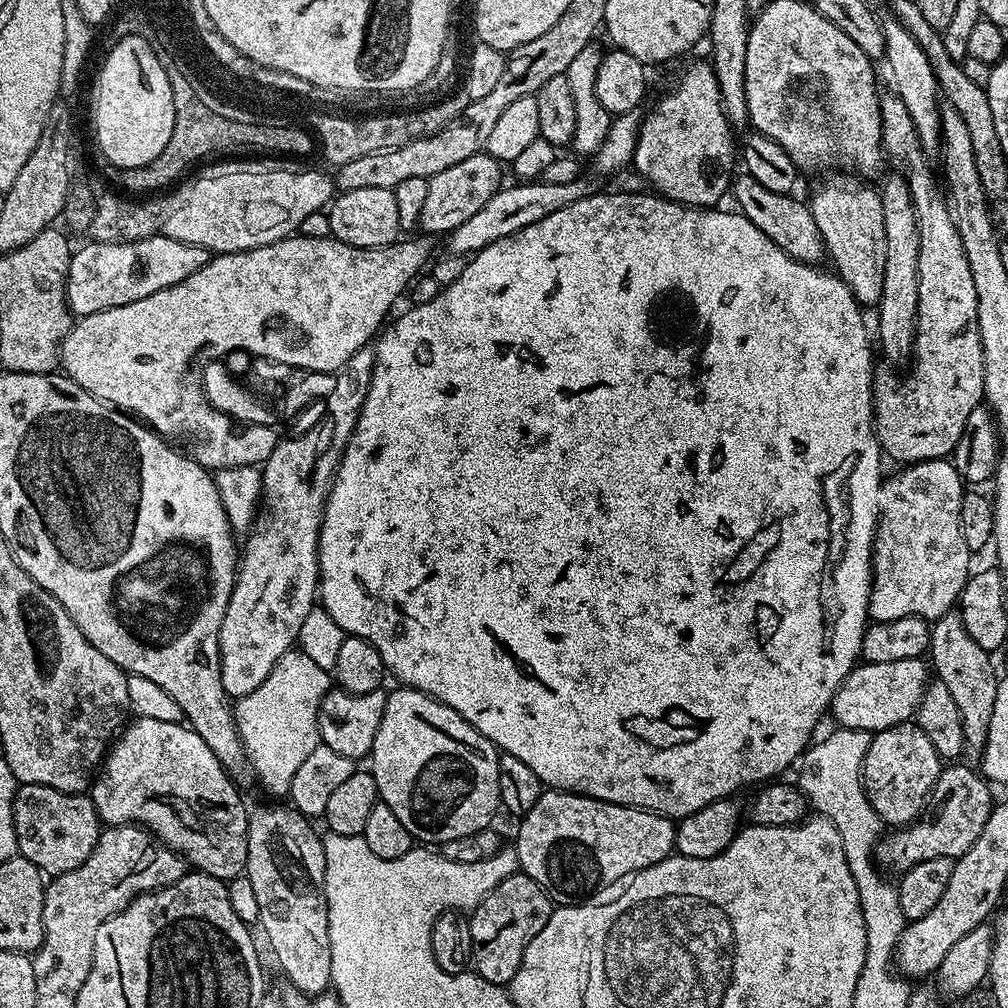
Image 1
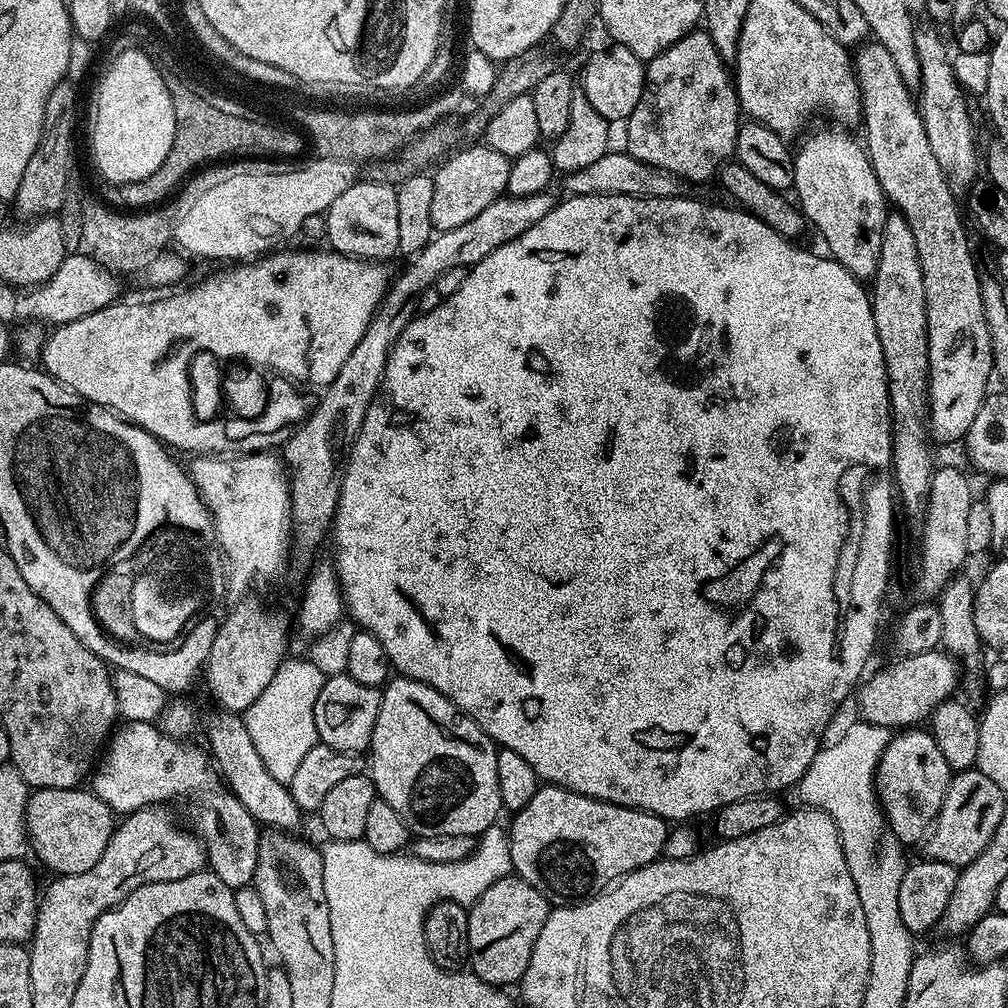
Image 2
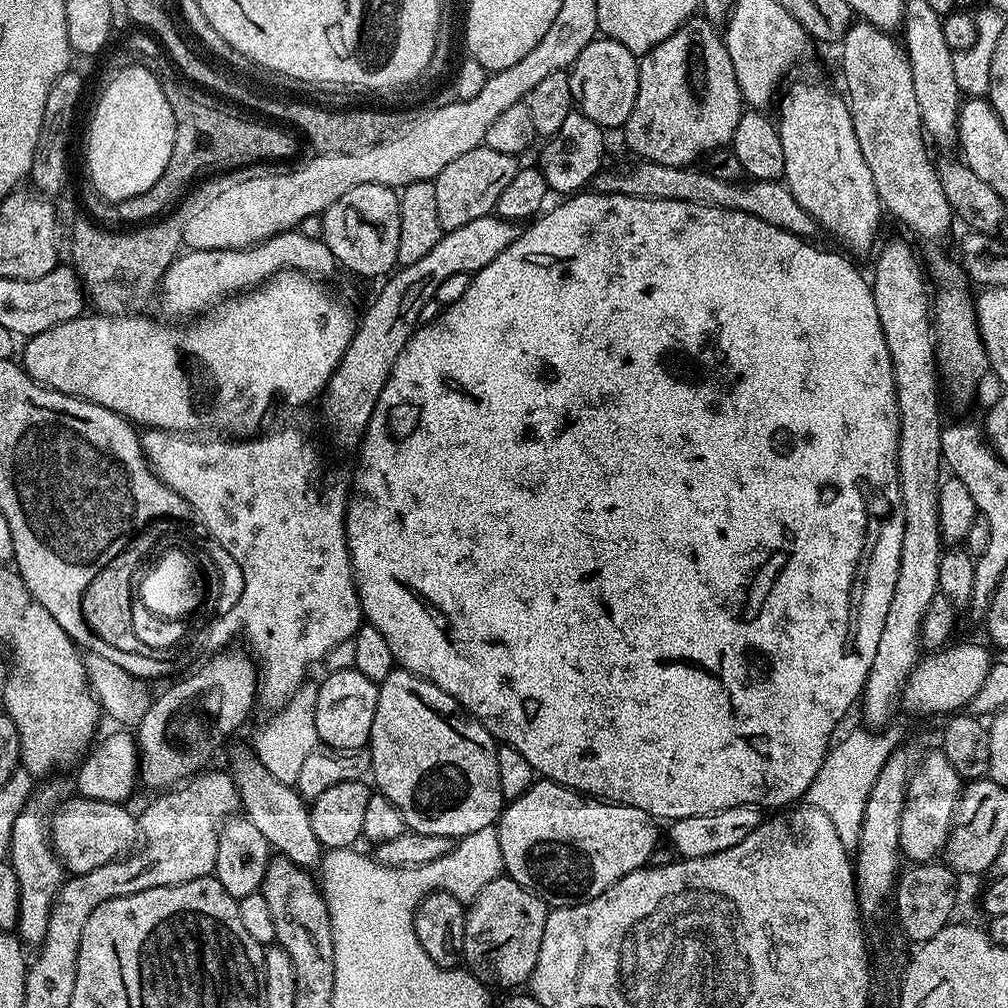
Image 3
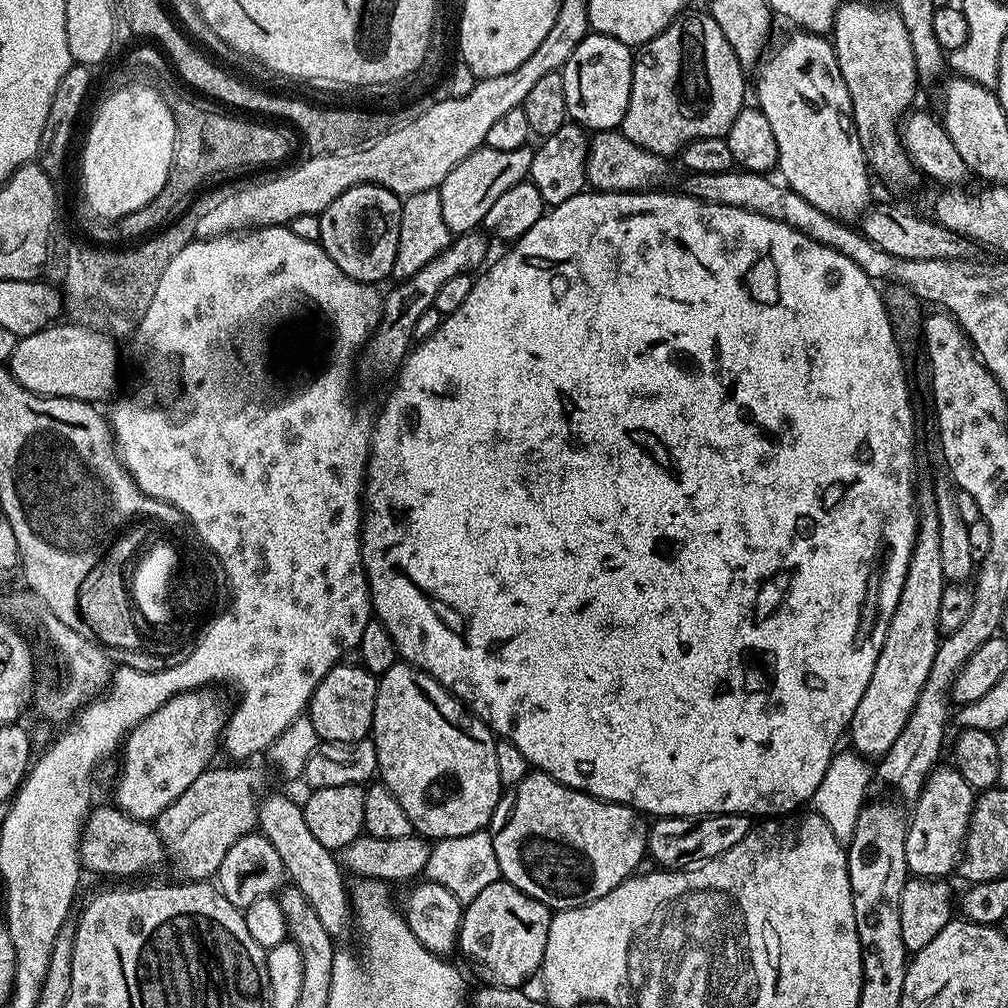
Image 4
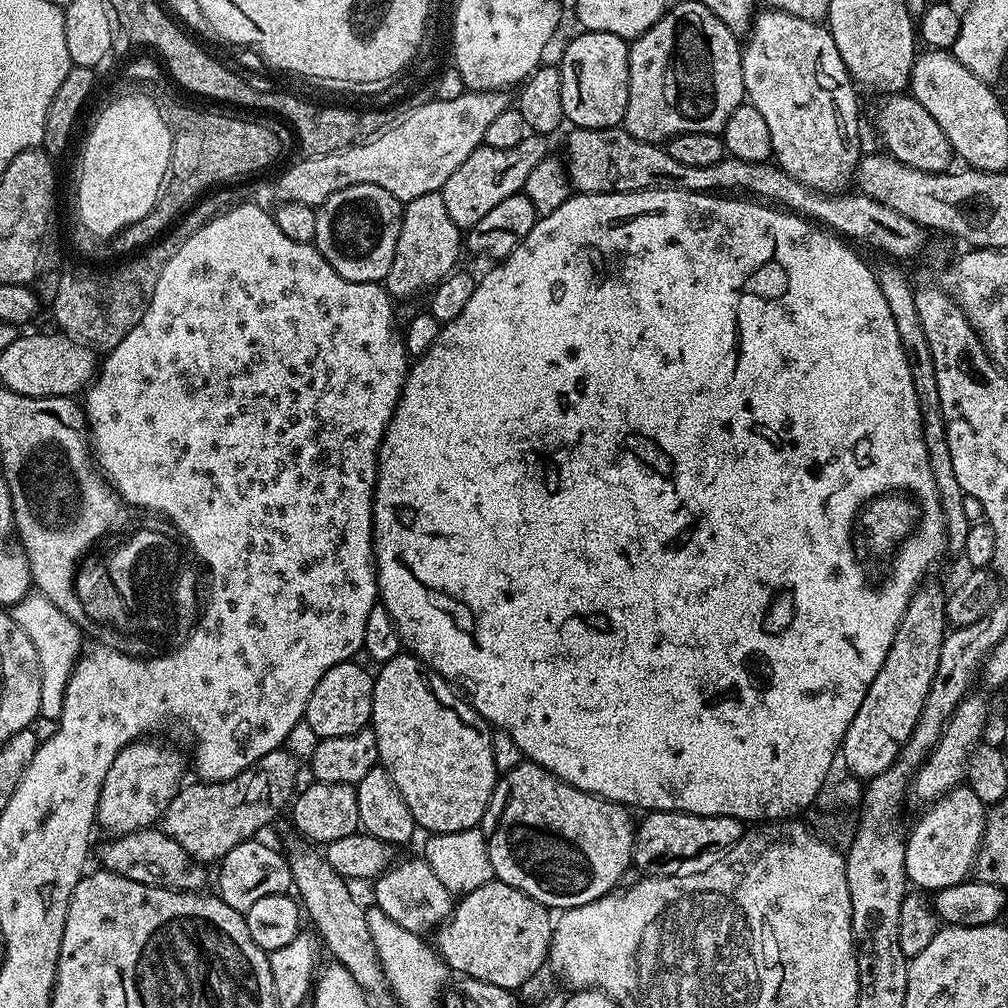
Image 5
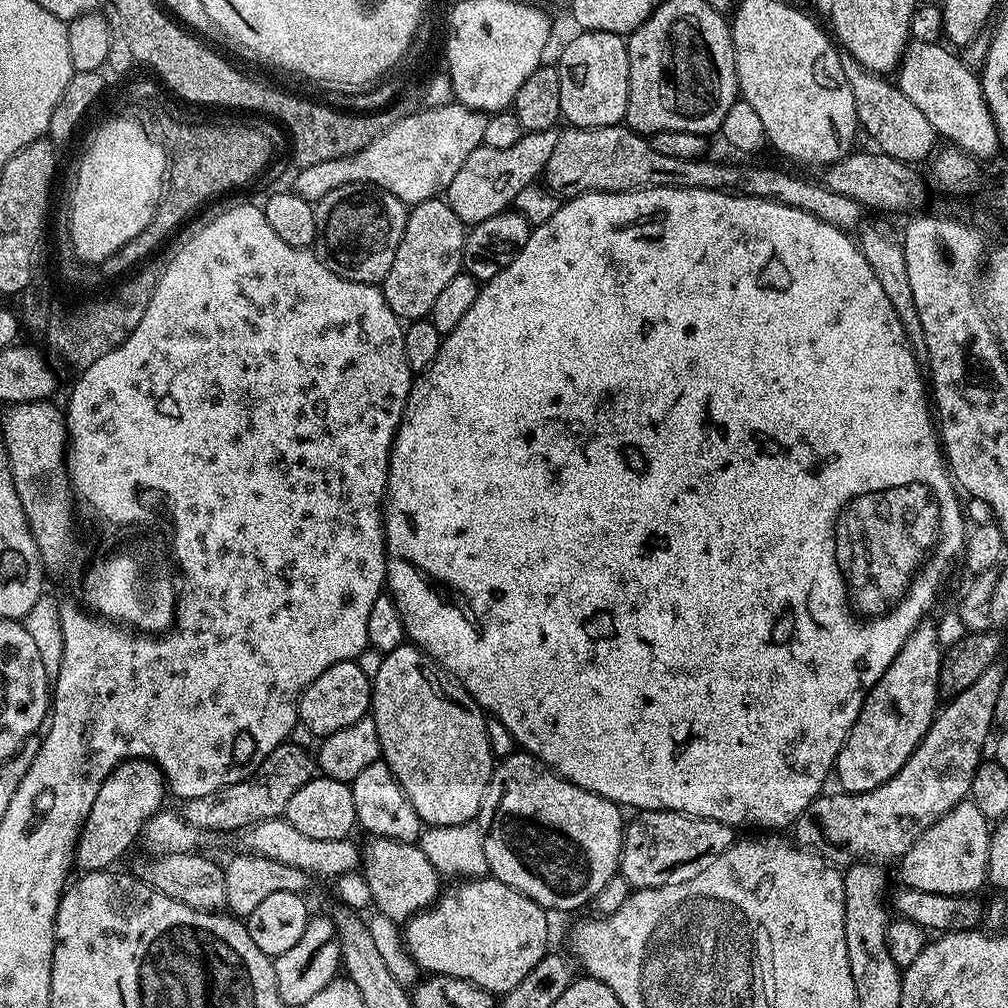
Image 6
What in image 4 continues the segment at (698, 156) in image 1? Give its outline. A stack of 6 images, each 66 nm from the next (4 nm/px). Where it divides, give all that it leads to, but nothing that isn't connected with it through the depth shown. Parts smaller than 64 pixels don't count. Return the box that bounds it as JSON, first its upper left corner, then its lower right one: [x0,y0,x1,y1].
[619,10,746,158]

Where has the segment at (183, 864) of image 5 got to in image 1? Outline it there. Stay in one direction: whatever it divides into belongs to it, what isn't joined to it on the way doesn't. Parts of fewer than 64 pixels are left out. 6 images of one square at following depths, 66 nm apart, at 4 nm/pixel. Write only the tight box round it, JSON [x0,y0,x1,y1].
[12,784,102,877]

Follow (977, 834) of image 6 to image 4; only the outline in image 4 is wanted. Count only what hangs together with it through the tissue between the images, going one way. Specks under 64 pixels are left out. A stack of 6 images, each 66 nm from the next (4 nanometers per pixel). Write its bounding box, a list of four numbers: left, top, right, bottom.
[906,766,977,878]

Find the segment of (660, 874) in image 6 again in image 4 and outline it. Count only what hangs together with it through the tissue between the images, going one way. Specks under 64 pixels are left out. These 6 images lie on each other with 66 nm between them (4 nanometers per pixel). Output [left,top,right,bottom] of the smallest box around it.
[647,814,753,870]

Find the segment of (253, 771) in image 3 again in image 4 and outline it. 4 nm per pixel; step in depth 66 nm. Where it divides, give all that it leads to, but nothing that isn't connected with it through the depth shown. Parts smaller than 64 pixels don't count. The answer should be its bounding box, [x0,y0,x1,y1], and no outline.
[258,796,354,938]

